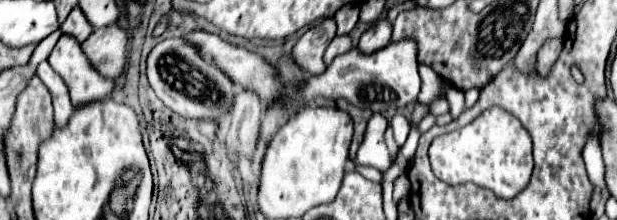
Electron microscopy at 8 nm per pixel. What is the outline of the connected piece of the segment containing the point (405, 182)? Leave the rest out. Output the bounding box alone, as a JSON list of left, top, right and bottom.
[393,175,411,203]

